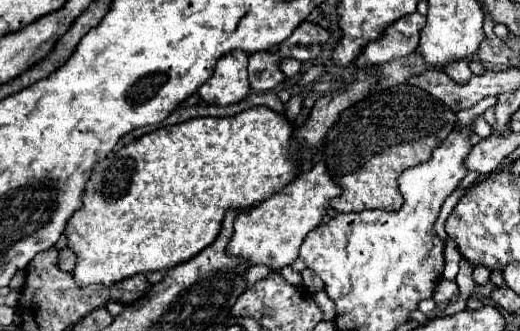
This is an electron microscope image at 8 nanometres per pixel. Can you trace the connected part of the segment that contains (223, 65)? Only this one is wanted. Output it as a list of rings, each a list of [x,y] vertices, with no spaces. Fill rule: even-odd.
[[[236,52],[236,56],[224,56],[224,60],[218,60],[216,64],[212,80],[208,80],[198,94],[208,104],[216,106],[228,106],[244,100],[250,92],[246,68],[248,56],[244,56],[244,52]]]

